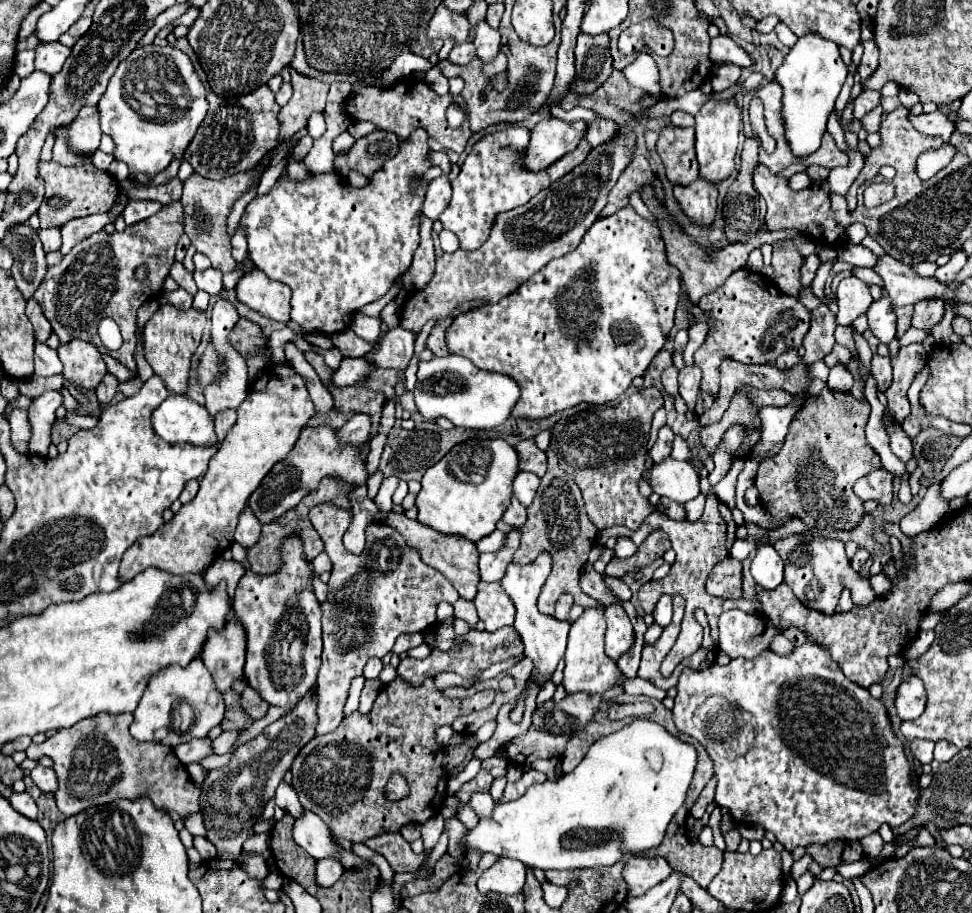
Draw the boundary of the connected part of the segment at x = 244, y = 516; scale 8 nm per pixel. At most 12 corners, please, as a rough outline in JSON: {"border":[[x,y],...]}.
{"border":[[246,507],[234,539],[250,547],[258,541],[260,521]]}

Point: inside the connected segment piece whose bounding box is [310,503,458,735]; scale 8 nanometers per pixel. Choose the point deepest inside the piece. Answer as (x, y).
(403, 592)

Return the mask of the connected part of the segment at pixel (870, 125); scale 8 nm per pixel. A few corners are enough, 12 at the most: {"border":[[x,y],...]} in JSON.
{"border":[[878,105],[862,117],[862,125],[868,133],[880,129],[882,107]]}

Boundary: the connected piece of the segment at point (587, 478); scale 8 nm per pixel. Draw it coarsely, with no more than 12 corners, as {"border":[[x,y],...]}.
{"border":[[652,387],[554,423],[598,529],[638,529]]}

